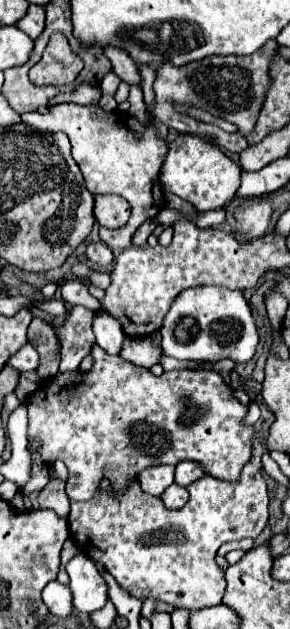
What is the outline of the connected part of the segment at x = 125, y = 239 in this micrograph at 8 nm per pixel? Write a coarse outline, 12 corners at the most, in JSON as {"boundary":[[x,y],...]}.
{"boundary":[[101,106],[21,116],[63,130],[91,194],[119,194],[131,218],[99,230],[111,250],[163,210],[167,142]]}

